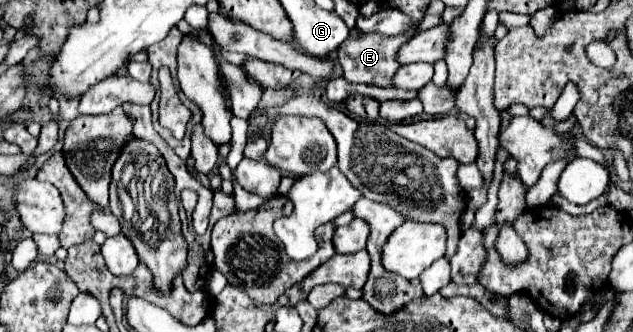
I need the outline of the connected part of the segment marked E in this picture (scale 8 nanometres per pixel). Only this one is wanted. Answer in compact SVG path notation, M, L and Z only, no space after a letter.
M378 33L370 35L358 35L358 37L348 37L340 47L338 47L338 61L344 69L344 79L350 83L368 83L368 85L378 85L378 87L390 87L390 79L396 73L400 65L396 65L396 49L404 41L408 41L412 35L398 35L398 37L384 37Z

